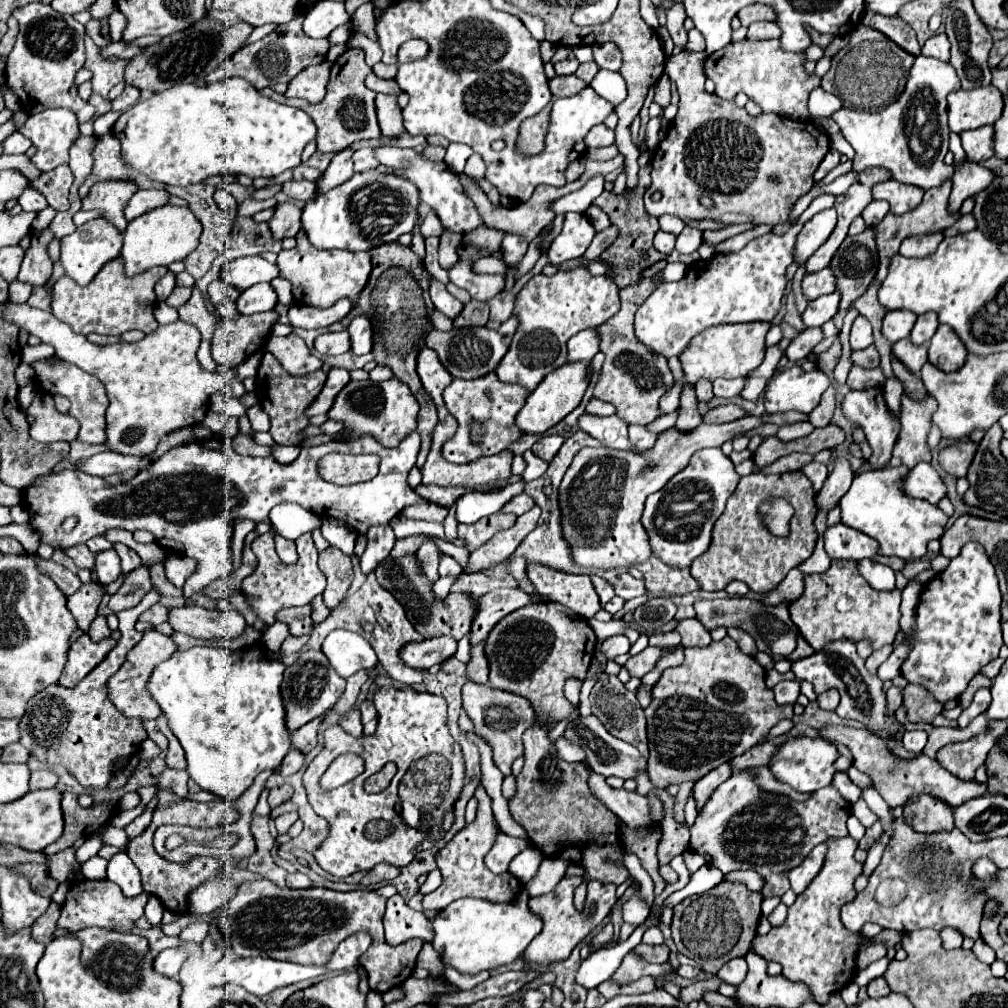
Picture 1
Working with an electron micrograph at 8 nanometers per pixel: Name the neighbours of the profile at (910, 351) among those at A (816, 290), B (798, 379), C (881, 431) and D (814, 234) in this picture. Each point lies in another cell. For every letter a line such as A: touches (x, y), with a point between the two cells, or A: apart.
A: apart
B: apart
C: apart
D: apart

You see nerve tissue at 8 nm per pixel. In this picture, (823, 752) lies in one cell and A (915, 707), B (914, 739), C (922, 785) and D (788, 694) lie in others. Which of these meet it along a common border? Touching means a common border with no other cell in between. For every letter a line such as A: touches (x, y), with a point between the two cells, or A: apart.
A: apart
B: apart
C: touches (826, 739)
D: apart

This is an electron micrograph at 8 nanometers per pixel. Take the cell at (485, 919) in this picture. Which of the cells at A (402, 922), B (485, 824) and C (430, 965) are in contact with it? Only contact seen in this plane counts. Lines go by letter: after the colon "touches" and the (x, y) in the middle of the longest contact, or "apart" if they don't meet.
A: touches (432, 931)
B: touches (484, 899)
C: touches (441, 957)

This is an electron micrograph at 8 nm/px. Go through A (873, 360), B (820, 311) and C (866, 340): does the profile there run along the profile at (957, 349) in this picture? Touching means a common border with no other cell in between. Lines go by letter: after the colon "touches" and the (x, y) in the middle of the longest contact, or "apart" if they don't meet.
A: apart
B: apart
C: apart

